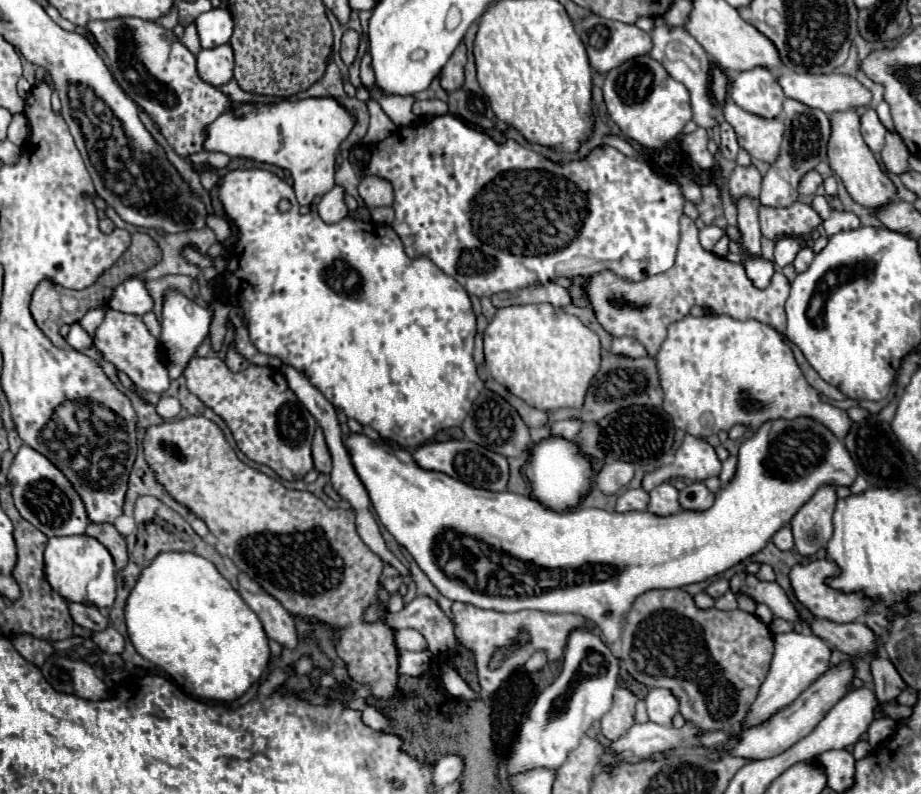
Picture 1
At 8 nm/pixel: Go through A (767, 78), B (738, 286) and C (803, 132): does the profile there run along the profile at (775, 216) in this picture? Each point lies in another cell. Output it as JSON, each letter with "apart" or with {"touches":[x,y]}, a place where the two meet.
{"A":"apart","B":"apart","C":{"touches":[777,207]}}

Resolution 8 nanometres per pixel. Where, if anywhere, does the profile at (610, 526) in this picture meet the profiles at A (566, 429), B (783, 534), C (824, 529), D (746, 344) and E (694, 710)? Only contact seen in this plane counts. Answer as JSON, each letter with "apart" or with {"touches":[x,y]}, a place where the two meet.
{"A":"apart","B":{"touches":[778,529]},"C":{"touches":[811,497]},"D":{"touches":[800,417]},"E":{"touches":[634,601]}}

